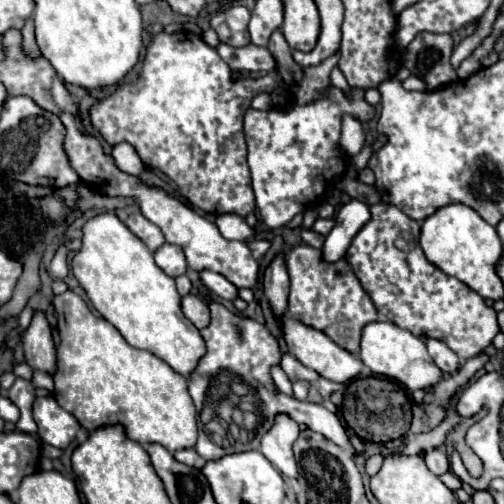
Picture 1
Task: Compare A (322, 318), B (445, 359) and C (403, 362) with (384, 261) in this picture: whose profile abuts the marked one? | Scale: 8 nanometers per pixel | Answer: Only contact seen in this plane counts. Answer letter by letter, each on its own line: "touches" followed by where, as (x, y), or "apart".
A: touches (363, 287)
B: touches (447, 345)
C: touches (403, 327)

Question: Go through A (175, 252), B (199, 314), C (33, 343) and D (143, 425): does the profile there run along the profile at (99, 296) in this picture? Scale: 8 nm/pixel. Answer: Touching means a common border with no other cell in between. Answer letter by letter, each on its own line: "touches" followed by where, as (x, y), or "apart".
A: touches (161, 268)
B: touches (185, 315)
C: apart
D: touches (138, 347)

